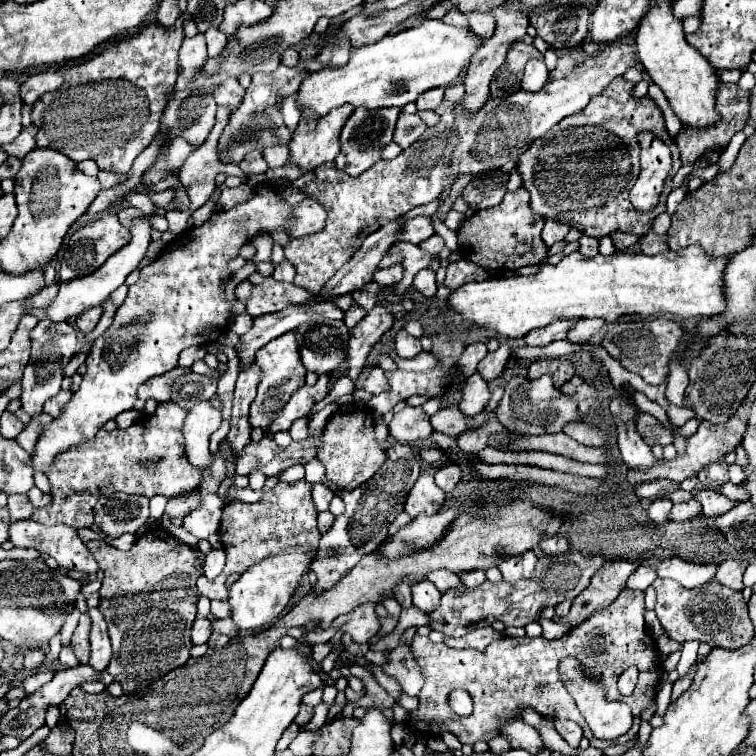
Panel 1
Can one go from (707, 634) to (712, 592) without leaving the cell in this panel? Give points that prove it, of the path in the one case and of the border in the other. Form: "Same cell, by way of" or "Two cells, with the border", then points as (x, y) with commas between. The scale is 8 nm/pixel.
Same cell, by way of (715, 613)

